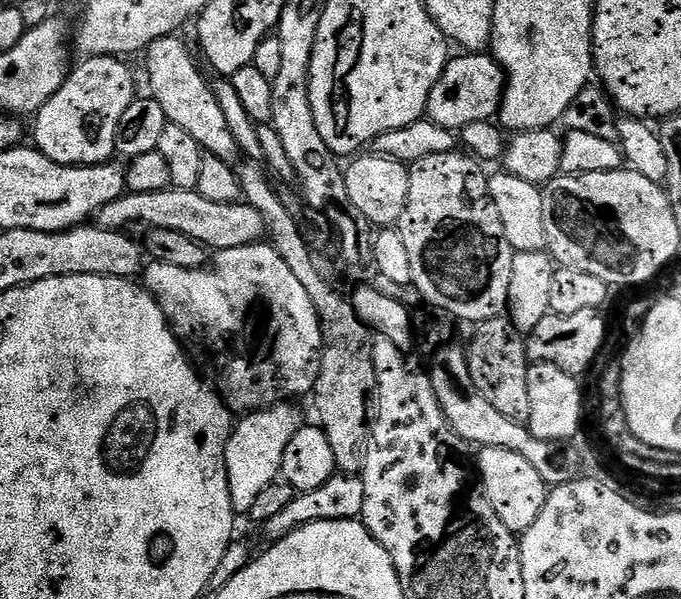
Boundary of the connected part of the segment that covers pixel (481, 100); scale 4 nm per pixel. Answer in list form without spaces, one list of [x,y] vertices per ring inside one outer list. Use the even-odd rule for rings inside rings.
[[[488,54],[453,55],[448,65],[442,70],[438,82],[434,82],[434,90],[430,90],[427,119],[438,126],[456,132],[470,126],[470,122],[492,120],[500,111],[500,103],[504,97],[506,77],[504,69],[495,58]]]

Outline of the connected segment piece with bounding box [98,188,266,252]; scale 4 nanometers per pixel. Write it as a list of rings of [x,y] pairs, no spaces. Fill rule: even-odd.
[[[167,188],[154,194],[128,192],[114,202],[105,204],[98,213],[98,224],[115,232],[127,229],[127,224],[145,224],[145,229],[161,228],[178,231],[187,238],[196,240],[208,250],[221,252],[247,244],[258,244],[265,239],[264,219],[254,206],[245,204],[223,204],[210,202],[197,192],[182,192]]]

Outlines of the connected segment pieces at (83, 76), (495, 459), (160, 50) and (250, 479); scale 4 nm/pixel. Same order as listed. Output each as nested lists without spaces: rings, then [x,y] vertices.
[[[89,56],[71,69],[66,82],[35,113],[34,147],[46,158],[66,166],[107,164],[116,156],[116,135],[122,114],[137,99],[136,80],[119,56]]]
[[[481,447],[480,457],[474,460],[478,469],[478,479],[483,487],[485,496],[488,497],[490,506],[494,506],[494,514],[502,518],[502,526],[514,534],[523,534],[538,522],[538,514],[542,514],[542,506],[546,506],[550,488],[544,483],[543,478],[518,454],[509,448]]]
[[[176,34],[163,36],[146,50],[151,99],[156,100],[158,106],[162,106],[162,114],[166,114],[168,123],[187,130],[207,155],[217,156],[228,164],[235,165],[242,156],[240,147],[234,142],[234,134],[230,134],[230,126],[226,126],[226,117],[222,115],[222,106],[218,106],[213,85],[208,85],[208,80],[200,73],[191,50],[180,38]]]
[[[296,406],[262,408],[259,412],[247,413],[235,421],[226,446],[226,474],[233,512],[251,513],[258,494],[262,494],[266,486],[277,483],[281,475],[286,446],[294,438],[294,434],[306,424],[306,420],[300,417],[299,410],[292,407]]]

